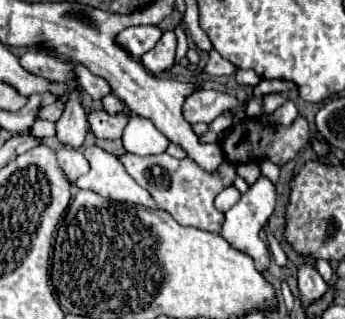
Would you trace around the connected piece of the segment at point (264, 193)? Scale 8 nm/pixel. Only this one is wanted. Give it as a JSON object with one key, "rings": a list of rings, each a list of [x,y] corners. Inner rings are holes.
{"rings":[[[261,176],[243,196],[241,200],[231,206],[227,212],[225,212],[225,220],[223,220],[223,226],[221,226],[221,236],[231,244],[231,248],[243,252],[243,254],[249,254],[253,260],[255,260],[255,268],[259,272],[267,272],[269,268],[269,262],[271,262],[271,252],[267,248],[267,244],[259,238],[259,232],[265,224],[265,220],[271,216],[273,208],[275,208],[275,186],[265,178]]]}

